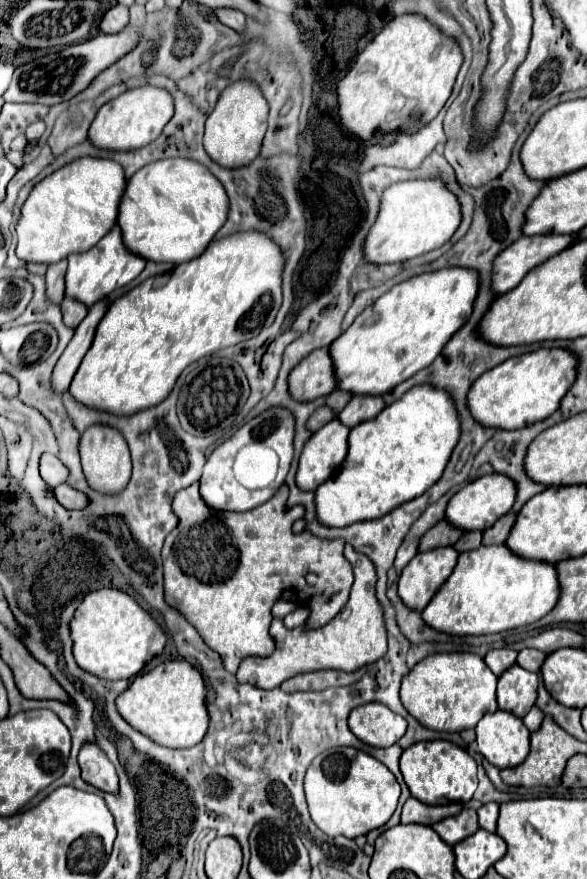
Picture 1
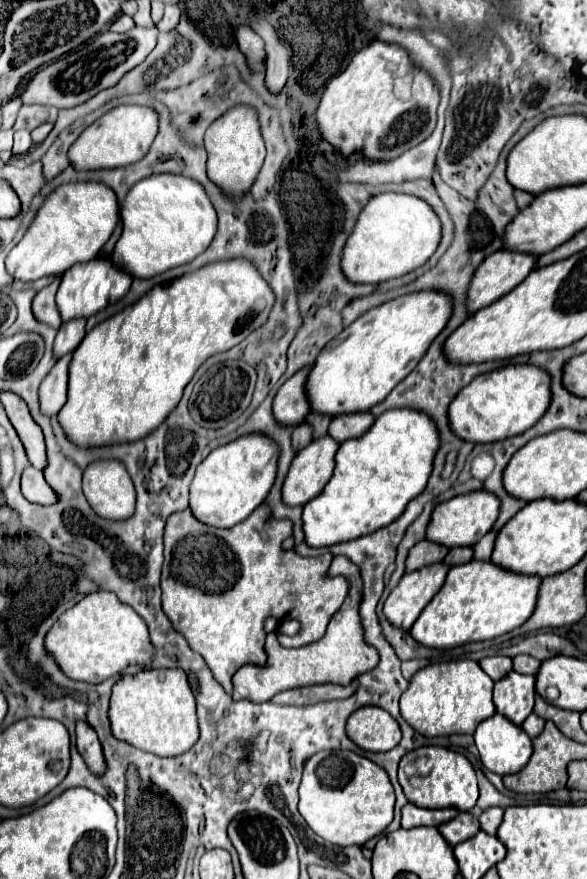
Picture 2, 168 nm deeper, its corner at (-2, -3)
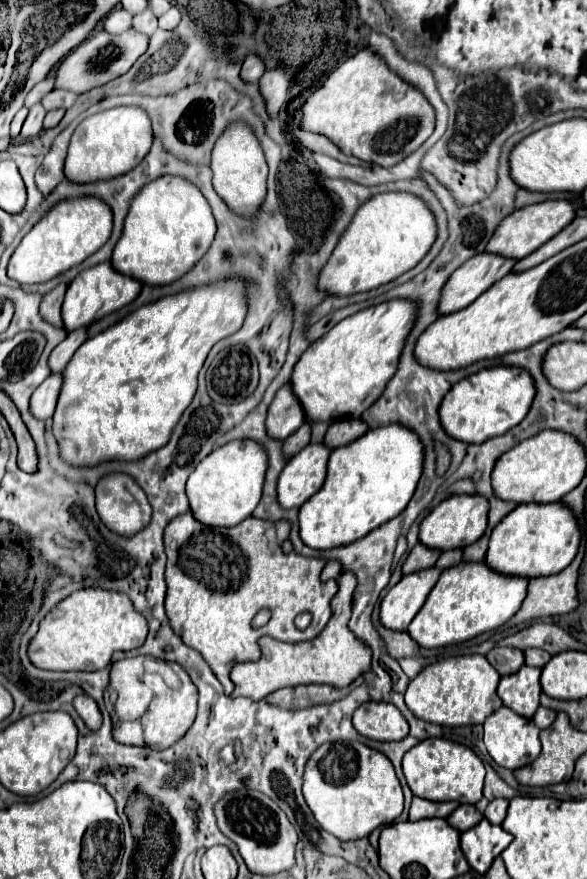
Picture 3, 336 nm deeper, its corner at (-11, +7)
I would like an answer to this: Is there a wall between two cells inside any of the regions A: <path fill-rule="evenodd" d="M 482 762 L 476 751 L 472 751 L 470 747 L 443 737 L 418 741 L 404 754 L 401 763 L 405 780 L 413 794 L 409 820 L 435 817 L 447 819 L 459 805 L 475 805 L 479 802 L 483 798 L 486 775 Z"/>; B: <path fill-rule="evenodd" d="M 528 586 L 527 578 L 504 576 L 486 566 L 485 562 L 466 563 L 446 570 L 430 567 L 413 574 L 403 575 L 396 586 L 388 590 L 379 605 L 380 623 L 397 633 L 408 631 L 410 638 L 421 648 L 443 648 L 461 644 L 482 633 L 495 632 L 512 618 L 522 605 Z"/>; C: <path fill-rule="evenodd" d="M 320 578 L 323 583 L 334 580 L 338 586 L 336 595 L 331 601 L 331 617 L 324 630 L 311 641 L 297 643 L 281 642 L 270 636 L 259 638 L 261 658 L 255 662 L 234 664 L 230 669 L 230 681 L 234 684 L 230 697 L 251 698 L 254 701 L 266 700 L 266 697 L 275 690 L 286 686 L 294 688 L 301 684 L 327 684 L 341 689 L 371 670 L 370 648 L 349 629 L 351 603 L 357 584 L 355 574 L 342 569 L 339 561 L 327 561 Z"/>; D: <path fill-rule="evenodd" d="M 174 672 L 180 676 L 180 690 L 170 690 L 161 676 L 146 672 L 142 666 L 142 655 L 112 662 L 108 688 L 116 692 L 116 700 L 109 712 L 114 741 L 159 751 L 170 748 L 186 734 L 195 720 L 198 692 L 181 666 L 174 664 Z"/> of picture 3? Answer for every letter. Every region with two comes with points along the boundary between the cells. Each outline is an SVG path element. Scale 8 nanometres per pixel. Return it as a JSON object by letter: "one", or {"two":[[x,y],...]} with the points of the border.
{"A":{"two":[[413,796],[424,797],[433,801],[454,800],[459,804]]},"B":{"two":[[442,571],[425,597],[425,601],[407,625],[407,630]]},"C":"one","D":"one"}

